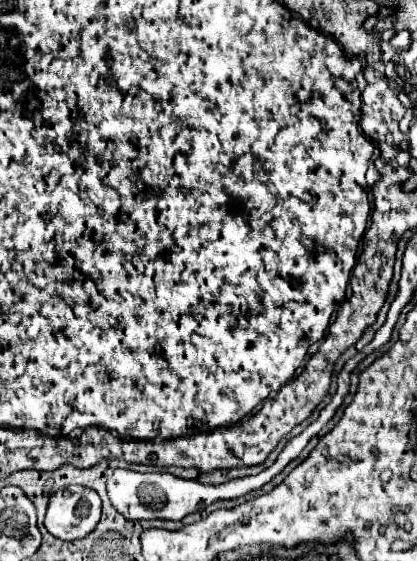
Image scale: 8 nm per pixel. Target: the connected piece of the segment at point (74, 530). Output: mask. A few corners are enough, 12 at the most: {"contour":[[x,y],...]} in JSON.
{"contour":[[70,485],[50,495],[44,527],[80,539],[100,521],[94,489]]}

